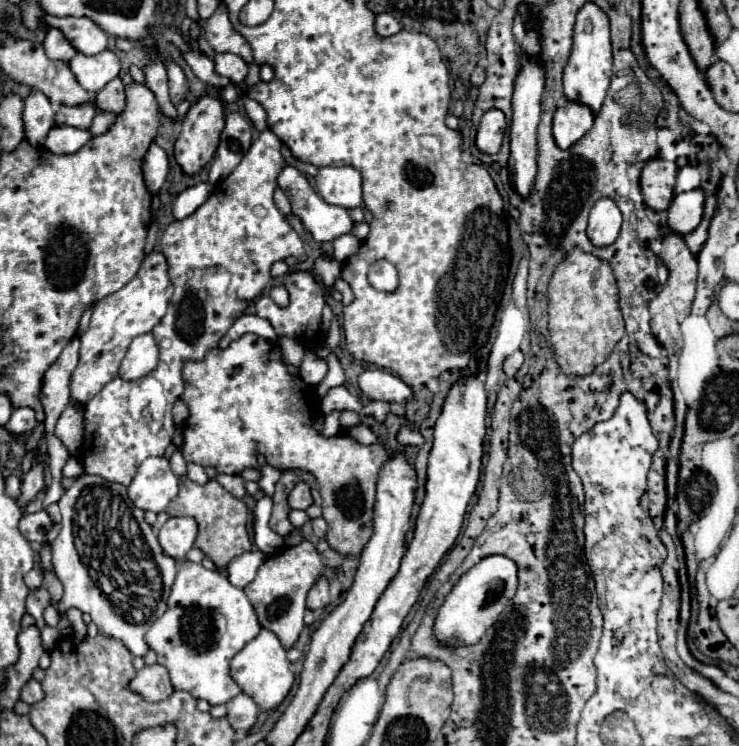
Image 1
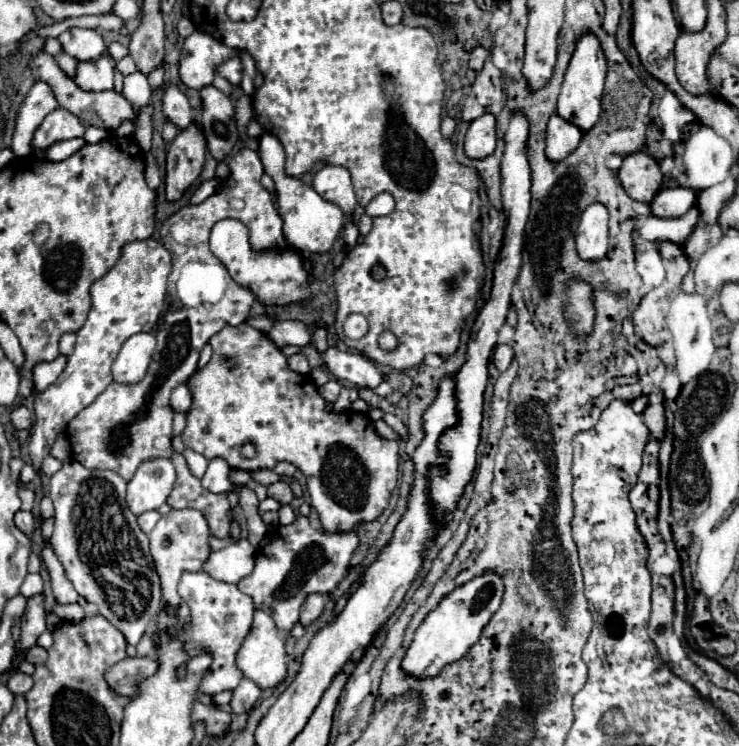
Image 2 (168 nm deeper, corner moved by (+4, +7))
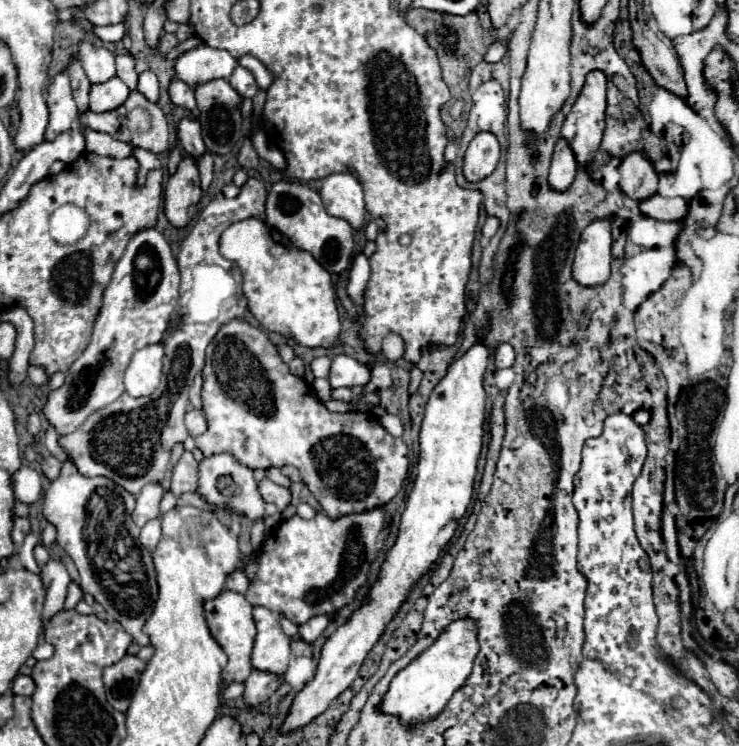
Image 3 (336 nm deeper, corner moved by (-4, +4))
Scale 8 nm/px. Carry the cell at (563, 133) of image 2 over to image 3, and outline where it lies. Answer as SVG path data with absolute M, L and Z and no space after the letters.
M560 138L556 142L554 156L552 156L552 166L550 166L550 176L548 176L550 188L556 190L556 192L568 190L570 184L574 182L576 170L578 170L576 158L574 158L568 142L564 138Z

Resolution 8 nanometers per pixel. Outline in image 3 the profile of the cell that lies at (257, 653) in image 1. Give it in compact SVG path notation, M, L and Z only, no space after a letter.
M254 606L252 618L258 628L252 650L252 666L256 670L266 670L282 676L290 662L290 638L282 632L278 614L264 606Z

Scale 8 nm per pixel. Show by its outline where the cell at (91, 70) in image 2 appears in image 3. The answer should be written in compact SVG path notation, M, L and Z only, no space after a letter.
M112 78L104 84L94 84L90 90L90 110L96 114L116 110L122 106L122 102L126 102L128 94L130 88L120 78Z

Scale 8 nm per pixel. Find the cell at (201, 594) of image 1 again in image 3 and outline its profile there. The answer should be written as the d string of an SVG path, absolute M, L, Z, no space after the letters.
M224 590L218 598L208 600L204 604L204 610L206 610L206 620L208 620L210 634L222 646L222 650L228 654L228 666L222 672L224 684L246 682L246 678L252 672L250 654L252 654L254 636L256 636L256 626L254 626L254 620L252 620L252 604L246 602L246 598L242 594Z

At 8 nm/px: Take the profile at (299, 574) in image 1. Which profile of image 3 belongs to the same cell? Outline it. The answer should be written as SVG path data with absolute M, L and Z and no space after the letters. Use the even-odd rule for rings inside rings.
M384 506L346 514L342 518L328 518L318 512L312 520L300 516L282 520L262 544L258 556L260 568L256 580L250 582L246 600L254 606L258 604L280 612L294 624L304 624L320 614L332 618L340 608L350 604L356 598L358 588L366 584L370 562L378 554L378 540L384 524ZM368 548L374 548L374 556Z

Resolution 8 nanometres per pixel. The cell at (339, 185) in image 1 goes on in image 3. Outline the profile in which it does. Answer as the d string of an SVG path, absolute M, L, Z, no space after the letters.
M332 174L324 178L320 196L330 216L350 222L354 230L366 224L364 192L352 174Z

